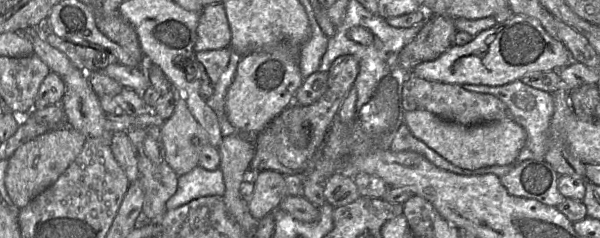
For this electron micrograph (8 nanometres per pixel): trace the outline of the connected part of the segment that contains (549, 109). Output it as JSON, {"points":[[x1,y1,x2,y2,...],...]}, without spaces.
{"points":[[516,80,502,86,464,84,465,90,475,93,491,94,508,107,510,117,524,128,527,134,526,148,534,155,535,160,543,160,549,145,549,126,554,113,554,100,551,93,539,90]]}

